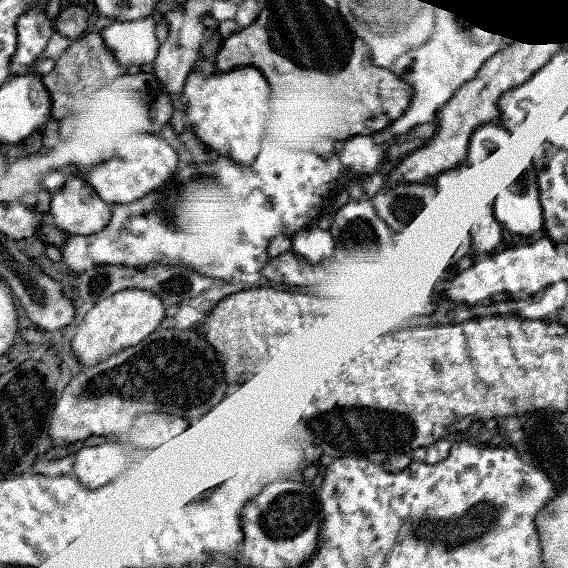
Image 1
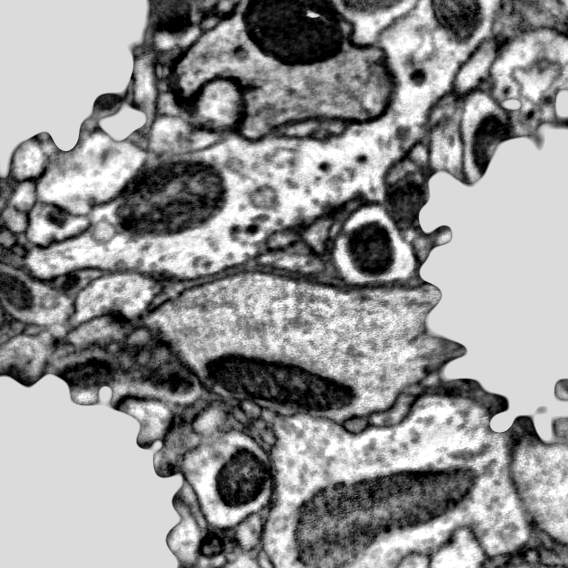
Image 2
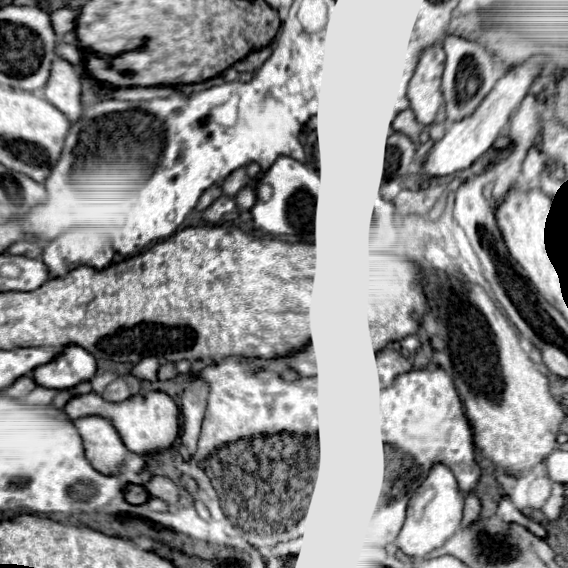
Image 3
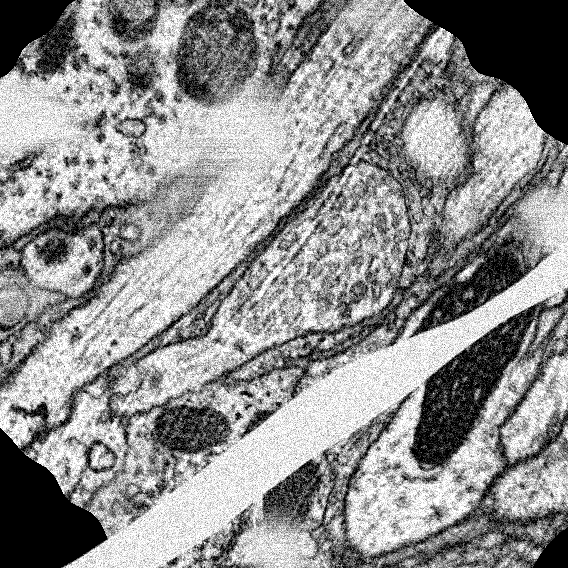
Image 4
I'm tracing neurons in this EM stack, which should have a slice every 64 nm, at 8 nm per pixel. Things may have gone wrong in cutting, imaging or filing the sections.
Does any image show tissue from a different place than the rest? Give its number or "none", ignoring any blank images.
4

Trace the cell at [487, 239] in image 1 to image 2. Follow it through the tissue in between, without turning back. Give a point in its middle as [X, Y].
[446, 154]

